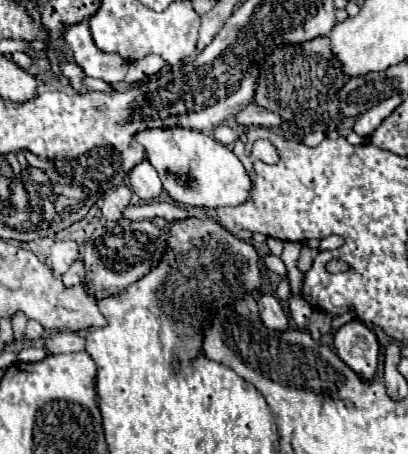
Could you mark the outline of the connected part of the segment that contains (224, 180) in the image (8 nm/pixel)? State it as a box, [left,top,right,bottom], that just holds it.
[134,129,250,211]

